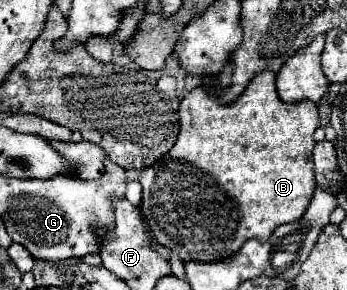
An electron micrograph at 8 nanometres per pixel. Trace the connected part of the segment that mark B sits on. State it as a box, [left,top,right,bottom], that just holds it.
[141,72,319,262]

